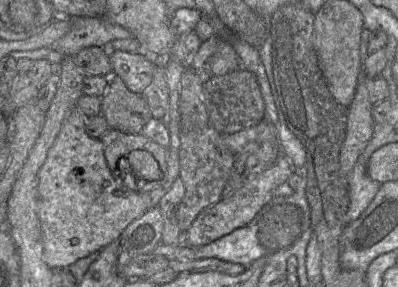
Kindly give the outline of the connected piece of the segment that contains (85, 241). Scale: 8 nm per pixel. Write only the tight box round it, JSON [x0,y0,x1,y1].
[37,108,149,270]

